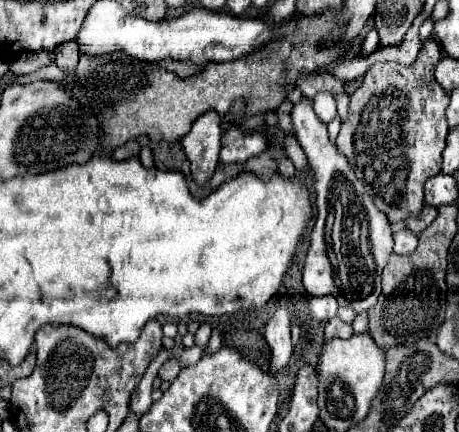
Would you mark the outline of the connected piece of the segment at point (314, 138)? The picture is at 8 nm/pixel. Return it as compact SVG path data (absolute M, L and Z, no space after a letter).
M303 98L295 104L291 122L315 174L317 194L317 220L303 268L303 286L311 296L333 294L341 306L349 306L357 314L367 312L377 304L381 294L381 270L393 252L391 226L385 214L375 208L373 198L365 192L361 180L355 178L347 158L337 152L335 144L331 144L327 126L313 112L313 100Z

